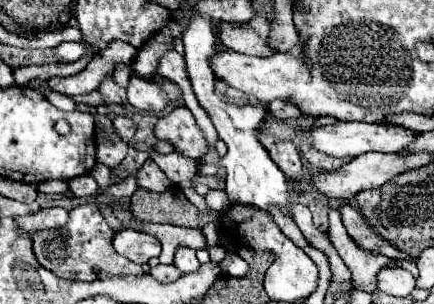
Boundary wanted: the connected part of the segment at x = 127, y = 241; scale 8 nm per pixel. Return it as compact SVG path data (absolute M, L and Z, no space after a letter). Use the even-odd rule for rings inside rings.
M131 229L117 231L117 235L113 239L113 247L123 257L127 257L129 261L139 263L139 265L145 265L151 257L159 257L159 253L161 253L159 239L153 239L153 235L147 235L141 231L131 231Z

